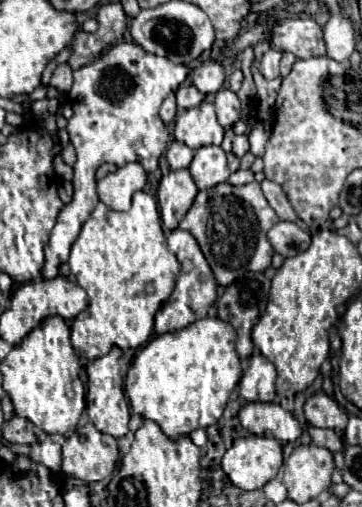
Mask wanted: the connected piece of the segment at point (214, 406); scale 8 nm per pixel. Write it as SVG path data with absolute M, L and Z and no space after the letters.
M205 317L179 331L153 337L137 353L133 365L123 353L119 369L123 384L127 374L125 393L131 401L131 409L155 421L171 439L217 423L231 391L241 379L241 361L235 351L235 341L237 333L231 325L219 321L219 317Z

